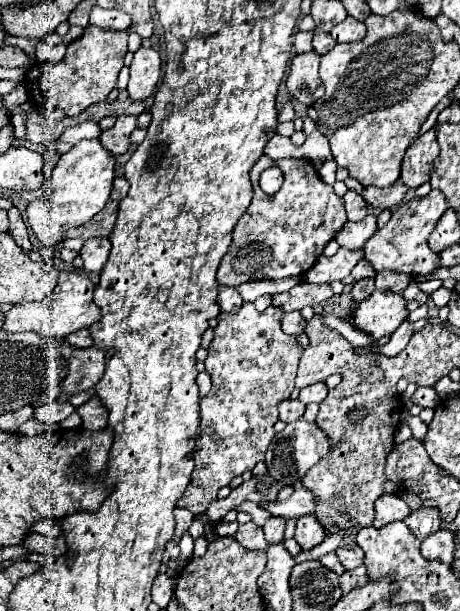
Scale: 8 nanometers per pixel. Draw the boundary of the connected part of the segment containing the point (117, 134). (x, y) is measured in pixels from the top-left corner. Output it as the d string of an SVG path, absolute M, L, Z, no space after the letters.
M121 115L117 117L115 125L105 129L101 133L101 145L111 151L111 155L121 155L129 149L129 135L135 129L135 117L133 115Z

